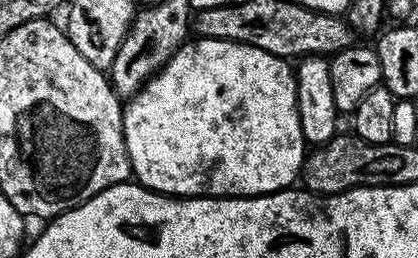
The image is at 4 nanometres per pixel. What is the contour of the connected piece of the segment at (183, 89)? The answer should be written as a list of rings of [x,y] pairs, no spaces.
[[[200,38],[186,42],[138,92],[128,97],[123,108],[123,138],[136,183],[142,184],[144,188],[150,188],[153,192],[161,192],[164,196],[266,196],[272,192],[281,192],[284,188],[298,183],[307,155],[303,130],[299,126],[294,65],[286,57],[267,54],[267,50],[259,50],[255,46],[239,42]]]

